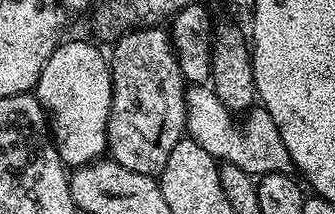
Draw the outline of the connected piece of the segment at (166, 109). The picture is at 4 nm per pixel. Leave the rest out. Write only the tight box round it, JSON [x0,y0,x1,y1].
[108,27,186,177]

